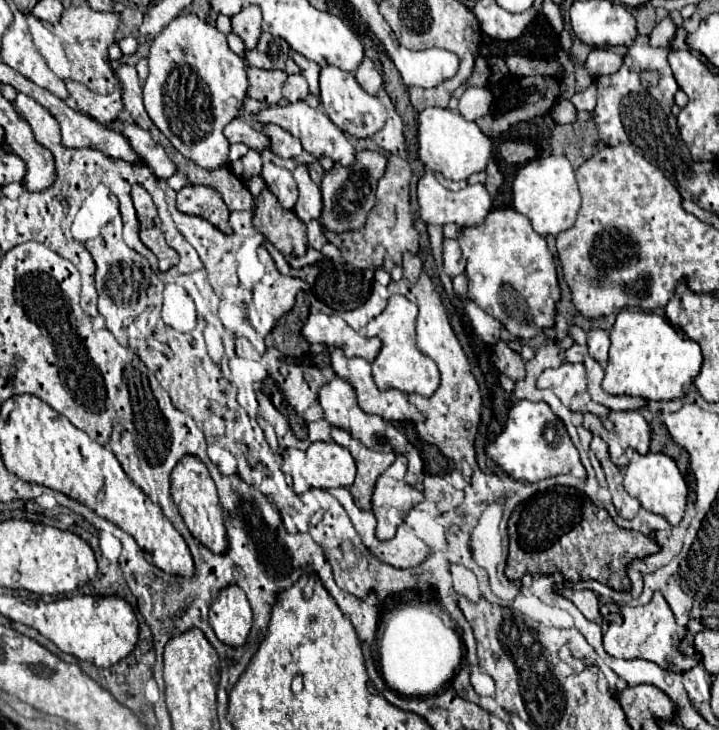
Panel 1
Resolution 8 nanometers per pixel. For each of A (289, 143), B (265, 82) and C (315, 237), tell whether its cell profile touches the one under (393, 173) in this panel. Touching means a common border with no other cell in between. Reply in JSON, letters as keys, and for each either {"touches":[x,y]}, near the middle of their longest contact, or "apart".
{"A":"apart","B":"apart","C":{"touches":[325,236]}}

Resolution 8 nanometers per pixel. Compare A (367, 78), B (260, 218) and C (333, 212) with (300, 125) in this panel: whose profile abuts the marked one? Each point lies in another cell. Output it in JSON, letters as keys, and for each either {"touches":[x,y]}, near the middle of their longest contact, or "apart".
{"A":"apart","B":"apart","C":{"touches":[347,165]}}

